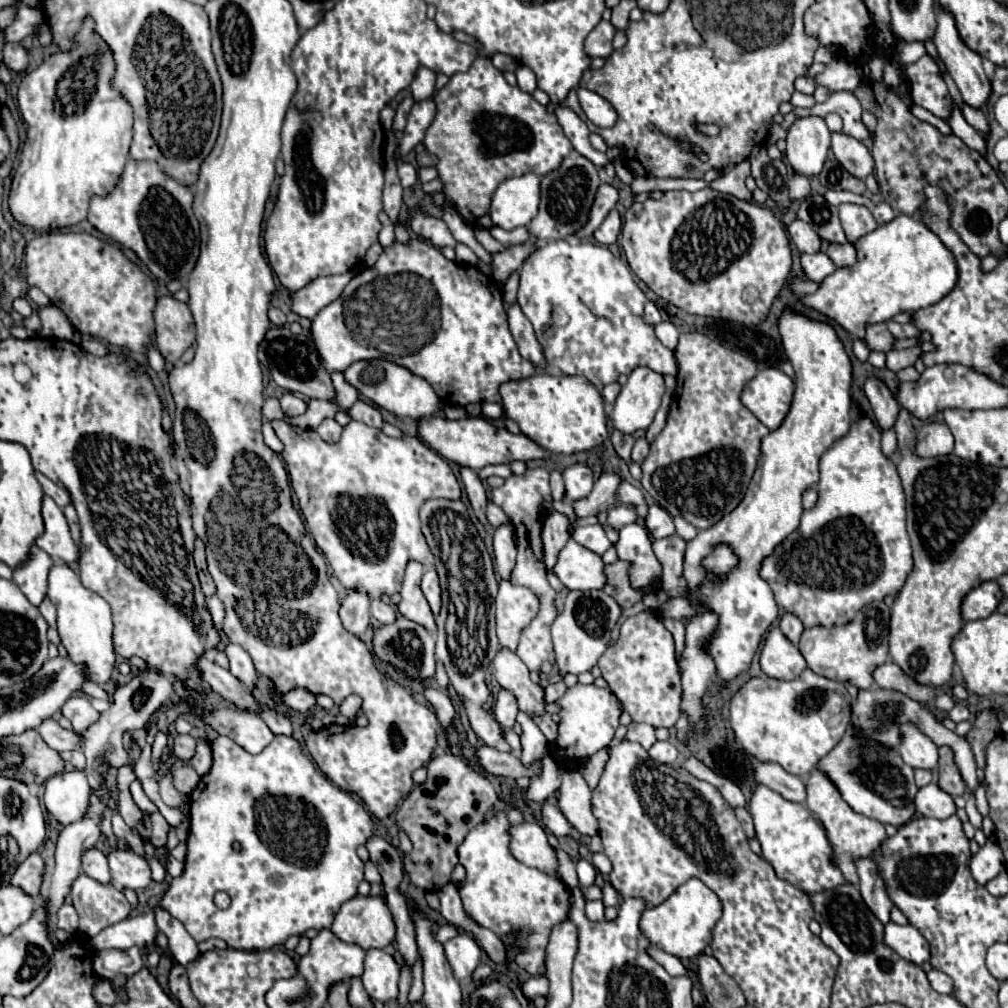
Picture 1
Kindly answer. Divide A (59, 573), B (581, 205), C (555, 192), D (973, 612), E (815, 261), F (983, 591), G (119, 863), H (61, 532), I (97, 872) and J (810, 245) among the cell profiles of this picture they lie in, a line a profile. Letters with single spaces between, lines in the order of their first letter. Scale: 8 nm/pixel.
A
B C
D F
E
G
H
I
J

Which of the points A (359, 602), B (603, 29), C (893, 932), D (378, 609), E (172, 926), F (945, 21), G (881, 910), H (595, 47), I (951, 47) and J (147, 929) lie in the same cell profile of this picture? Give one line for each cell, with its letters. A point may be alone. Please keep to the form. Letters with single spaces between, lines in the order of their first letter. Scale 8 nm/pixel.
A
B H
C
D
E
F I
G
J

